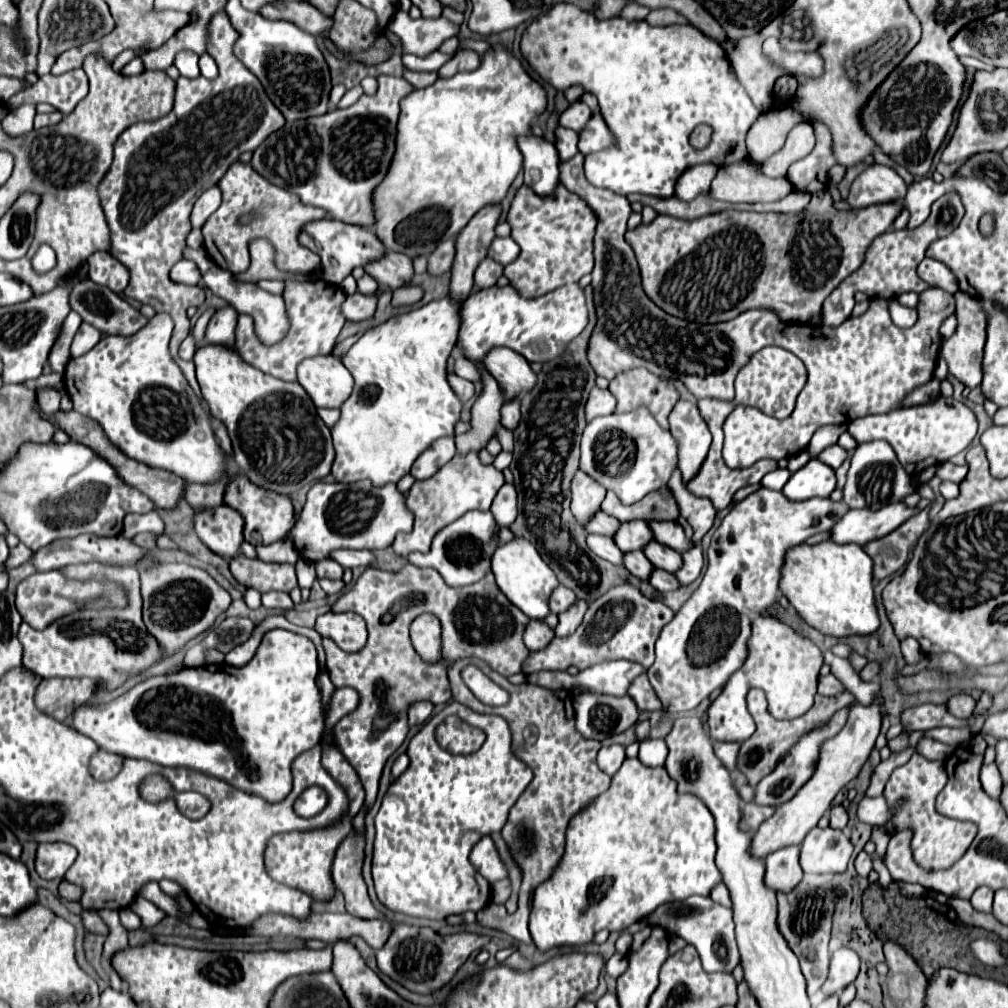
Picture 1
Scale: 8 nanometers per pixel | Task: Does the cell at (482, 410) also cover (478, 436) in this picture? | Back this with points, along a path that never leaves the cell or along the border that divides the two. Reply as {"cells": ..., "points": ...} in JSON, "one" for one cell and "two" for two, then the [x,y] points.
{"cells":"one","points":[[482,423]]}

